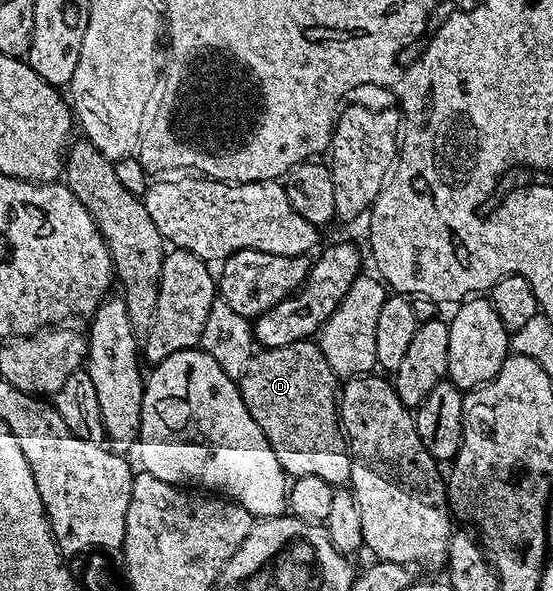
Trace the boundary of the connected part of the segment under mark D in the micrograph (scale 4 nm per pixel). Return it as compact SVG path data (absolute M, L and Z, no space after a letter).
M316 342L258 350L241 375L239 386L247 413L255 417L255 425L267 437L286 476L323 477L334 485L350 482L353 456L341 430L339 376L327 365L327 357Z

